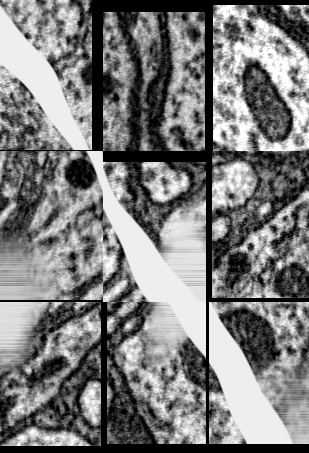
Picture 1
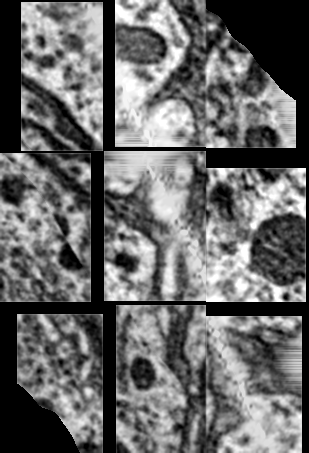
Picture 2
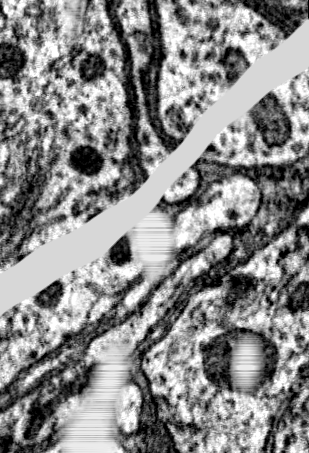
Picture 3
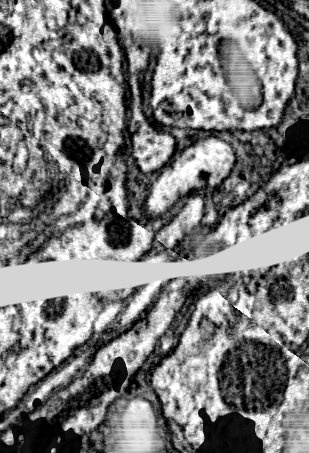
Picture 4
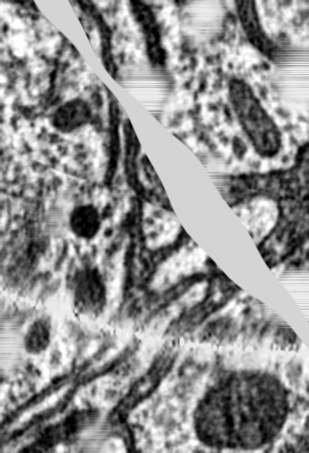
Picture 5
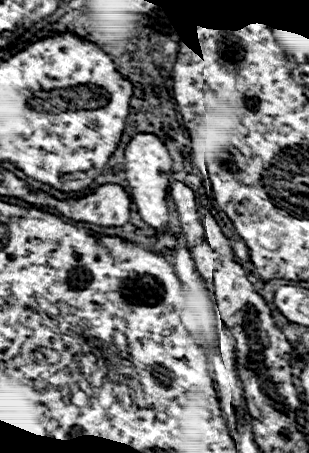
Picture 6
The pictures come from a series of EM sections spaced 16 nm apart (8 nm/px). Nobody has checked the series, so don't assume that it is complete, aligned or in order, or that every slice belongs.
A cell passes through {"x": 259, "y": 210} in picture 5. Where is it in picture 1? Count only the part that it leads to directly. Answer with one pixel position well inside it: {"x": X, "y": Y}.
{"x": 229, "y": 186}

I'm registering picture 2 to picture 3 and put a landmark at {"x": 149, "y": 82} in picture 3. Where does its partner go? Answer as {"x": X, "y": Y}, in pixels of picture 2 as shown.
{"x": 72, "y": 130}

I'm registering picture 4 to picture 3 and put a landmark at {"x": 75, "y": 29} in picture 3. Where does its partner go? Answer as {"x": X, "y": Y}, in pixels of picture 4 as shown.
{"x": 67, "y": 17}

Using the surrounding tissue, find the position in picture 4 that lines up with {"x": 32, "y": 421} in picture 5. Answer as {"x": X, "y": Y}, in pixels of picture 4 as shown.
{"x": 52, "y": 393}

